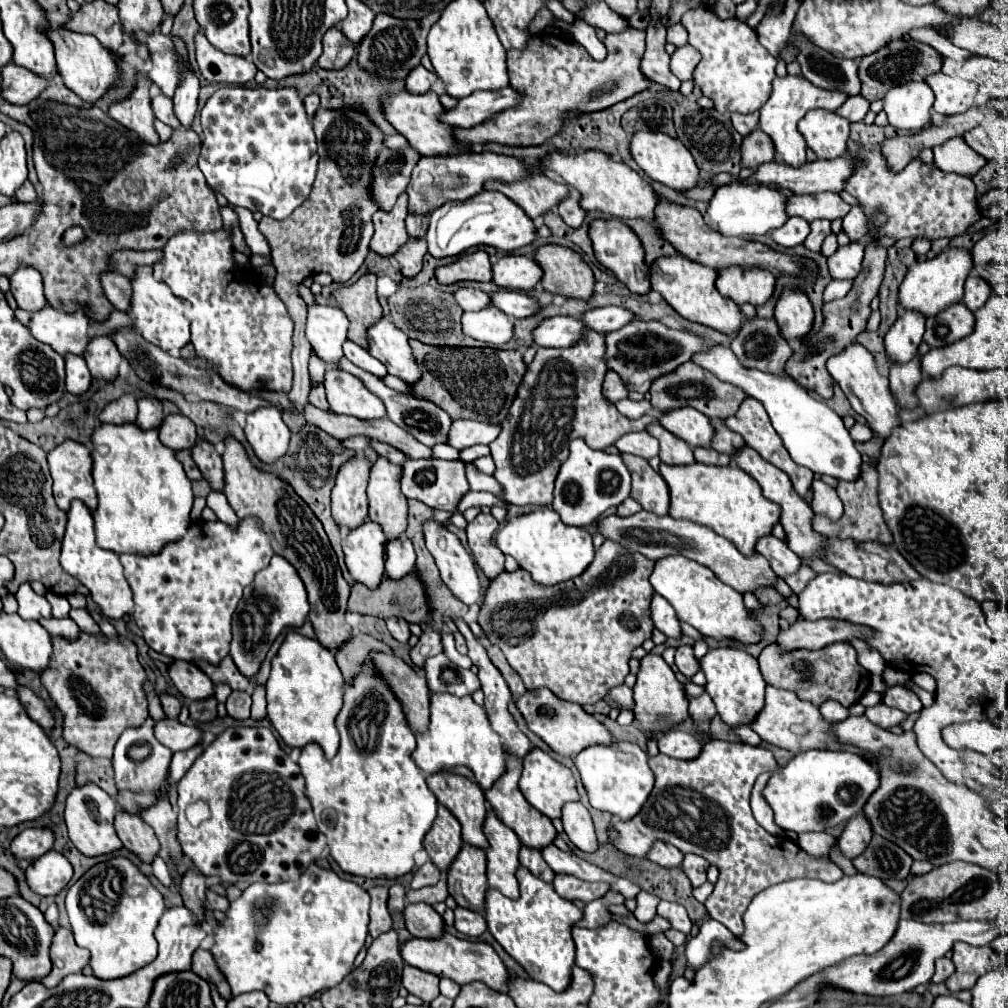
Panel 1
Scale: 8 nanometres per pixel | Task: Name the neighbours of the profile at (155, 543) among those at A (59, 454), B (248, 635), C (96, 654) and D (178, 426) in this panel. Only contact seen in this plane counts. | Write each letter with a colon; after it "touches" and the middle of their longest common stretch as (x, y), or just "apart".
A: touches (92, 481)
B: apart
C: apart
D: touches (163, 442)

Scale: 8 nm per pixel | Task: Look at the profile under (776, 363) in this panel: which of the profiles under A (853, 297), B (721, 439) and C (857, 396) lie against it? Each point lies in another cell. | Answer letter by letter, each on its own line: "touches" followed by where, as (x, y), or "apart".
A: touches (785, 365)
B: apart
C: apart

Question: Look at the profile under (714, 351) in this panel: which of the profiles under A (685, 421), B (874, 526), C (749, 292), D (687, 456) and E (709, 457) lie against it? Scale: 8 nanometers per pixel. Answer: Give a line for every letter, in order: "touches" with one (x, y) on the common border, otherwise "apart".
A: apart
B: touches (855, 478)
C: apart
D: apart
E: apart

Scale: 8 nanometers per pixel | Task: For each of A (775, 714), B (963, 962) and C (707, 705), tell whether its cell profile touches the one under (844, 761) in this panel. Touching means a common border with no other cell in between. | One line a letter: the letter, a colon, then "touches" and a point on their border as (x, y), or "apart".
A: touches (838, 750)
B: apart
C: apart

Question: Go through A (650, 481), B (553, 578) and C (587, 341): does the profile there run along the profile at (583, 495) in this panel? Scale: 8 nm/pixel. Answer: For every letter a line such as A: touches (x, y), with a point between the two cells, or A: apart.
A: touches (629, 473)
B: touches (563, 521)
C: touches (567, 458)

